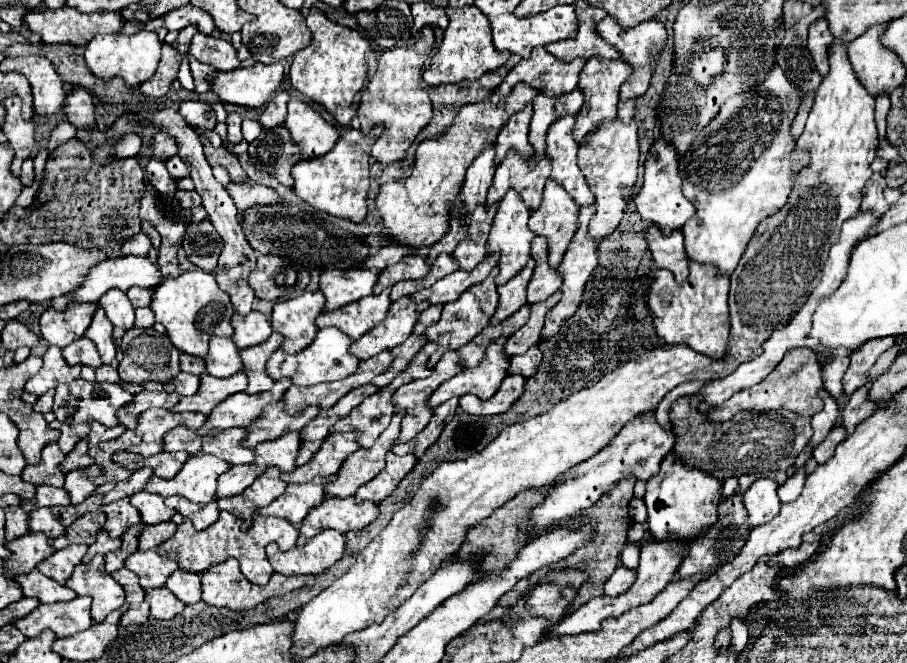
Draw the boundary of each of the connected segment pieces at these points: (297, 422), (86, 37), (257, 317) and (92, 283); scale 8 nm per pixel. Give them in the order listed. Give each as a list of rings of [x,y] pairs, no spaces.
[[[283,400],[281,402],[273,402],[271,406],[265,408],[263,416],[255,424],[247,426],[249,436],[243,440],[243,446],[255,448],[257,444],[267,442],[267,440],[275,440],[275,438],[279,438],[279,436],[283,436],[283,434],[287,434],[291,430],[299,432],[319,412],[321,412],[319,406],[307,406],[299,414],[287,414],[287,406],[283,406]]]
[[[59,8],[59,10],[43,10],[43,12],[27,12],[25,22],[31,32],[39,34],[41,42],[47,46],[59,46],[59,44],[71,44],[71,46],[87,46],[97,34],[117,34],[125,20],[119,12],[91,12],[83,14],[73,8]]]
[[[251,312],[247,316],[233,314],[231,324],[235,328],[233,342],[237,348],[249,348],[255,344],[261,344],[271,336],[271,322],[261,312]]]
[[[123,256],[123,258],[115,258],[115,260],[103,260],[95,266],[91,266],[91,270],[85,274],[83,282],[79,288],[75,288],[73,292],[53,298],[49,302],[49,306],[53,310],[67,310],[67,302],[99,302],[99,298],[109,292],[111,288],[119,288],[121,292],[127,292],[131,286],[141,286],[141,288],[153,288],[161,282],[159,278],[159,270],[155,270],[155,266],[151,264],[151,260],[147,256]]]

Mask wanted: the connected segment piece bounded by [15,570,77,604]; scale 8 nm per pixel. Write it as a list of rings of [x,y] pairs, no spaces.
[[[33,570],[33,572],[29,572],[29,574],[21,574],[21,576],[17,576],[15,580],[21,584],[25,596],[35,596],[35,598],[39,598],[43,604],[69,602],[69,600],[73,600],[73,598],[77,596],[71,588],[67,588],[67,586],[63,586],[63,584],[59,584],[59,582],[55,582],[55,580],[51,580],[51,578],[47,578],[47,576],[41,574],[39,570]]]

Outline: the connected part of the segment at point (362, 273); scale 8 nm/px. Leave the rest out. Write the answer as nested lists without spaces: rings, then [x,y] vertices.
[[[325,270],[319,286],[327,298],[323,310],[333,312],[345,304],[371,296],[377,278],[379,272],[375,270]]]

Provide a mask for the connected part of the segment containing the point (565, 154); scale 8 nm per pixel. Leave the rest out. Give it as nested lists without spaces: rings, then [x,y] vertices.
[[[565,114],[555,124],[549,126],[547,132],[547,154],[551,156],[553,170],[551,178],[555,178],[579,206],[589,206],[595,202],[595,194],[587,186],[587,178],[577,164],[579,144],[573,138],[575,116]]]

